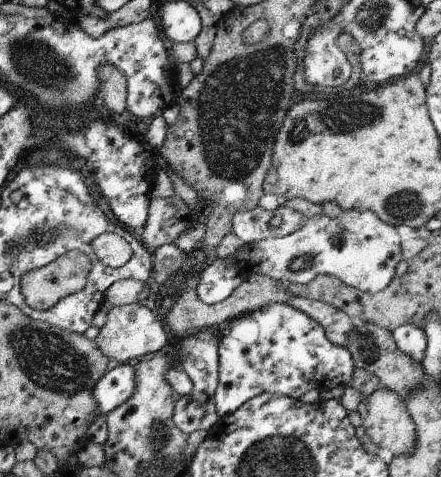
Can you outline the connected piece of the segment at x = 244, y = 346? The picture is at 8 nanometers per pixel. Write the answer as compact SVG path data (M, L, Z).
M274 302L268 306L249 311L243 316L232 319L230 326L224 328L219 340L219 383L212 400L214 411L218 417L236 412L248 400L262 393L277 394L299 399L302 394L310 390L333 389L348 387L357 367L353 354L346 347L338 346L326 336L325 328L318 324L312 316L292 308L285 302Z

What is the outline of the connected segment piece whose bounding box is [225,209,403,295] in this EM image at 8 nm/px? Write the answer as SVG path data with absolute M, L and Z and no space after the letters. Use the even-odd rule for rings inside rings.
M346 210L338 218L320 214L306 219L302 228L282 238L269 238L262 242L244 244L236 255L225 262L232 263L243 275L264 274L282 282L312 282L318 274L336 276L337 280L360 292L370 295L388 287L402 259L400 235L393 225L386 224L370 211ZM302 256L308 258L305 267L293 268L295 261Z

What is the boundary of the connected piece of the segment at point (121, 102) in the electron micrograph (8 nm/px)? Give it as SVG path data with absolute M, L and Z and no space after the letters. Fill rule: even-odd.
M102 64L98 68L98 78L100 78L98 92L106 103L105 106L113 114L122 114L127 99L126 76L112 64Z

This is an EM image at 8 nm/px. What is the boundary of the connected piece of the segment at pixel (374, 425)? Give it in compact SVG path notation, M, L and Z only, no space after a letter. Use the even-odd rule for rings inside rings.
M387 387L378 388L368 397L368 416L363 421L368 436L380 448L388 448L394 456L404 456L414 450L416 426L403 402L403 398Z

